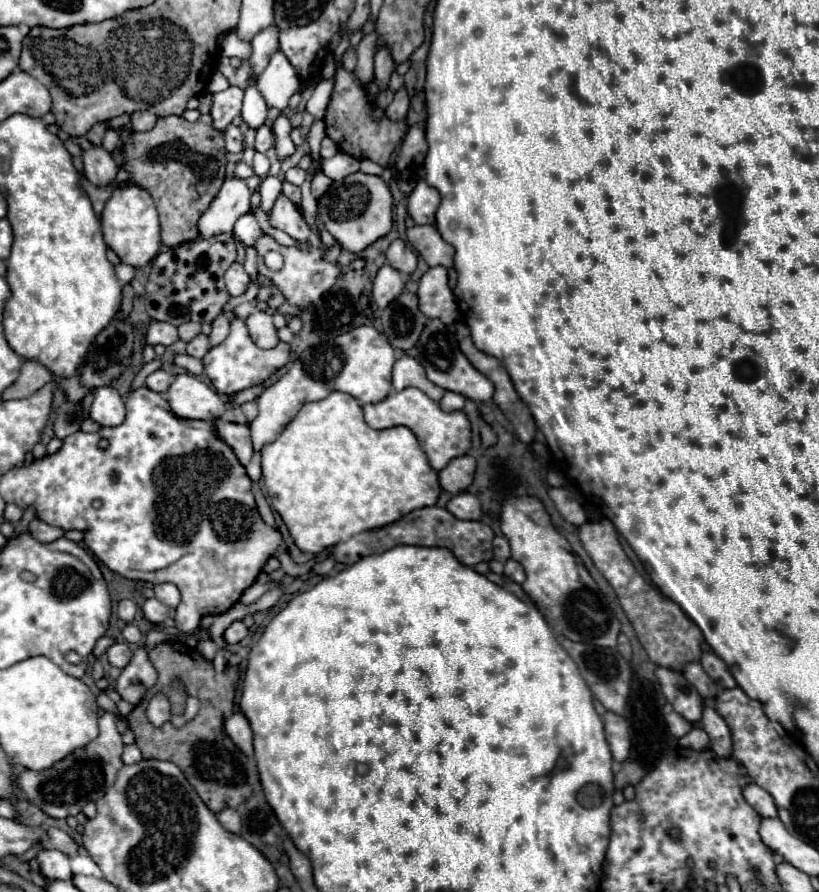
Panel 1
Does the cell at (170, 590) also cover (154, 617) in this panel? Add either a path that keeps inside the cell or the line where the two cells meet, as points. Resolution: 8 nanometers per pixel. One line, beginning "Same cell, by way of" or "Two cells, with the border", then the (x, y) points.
Two cells, with the border (154, 596), (159, 601), (162, 601), (165, 605), (167, 605), (167, 607), (170, 607), (170, 610), (172, 612)

